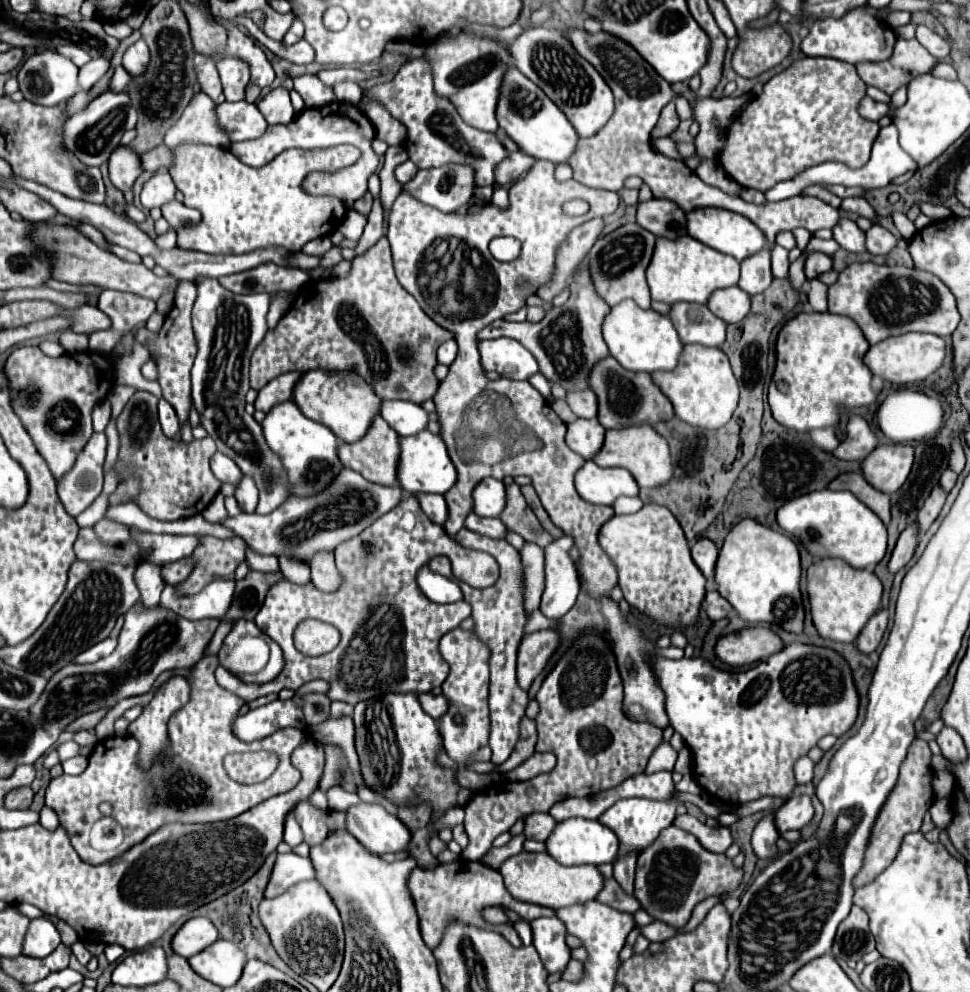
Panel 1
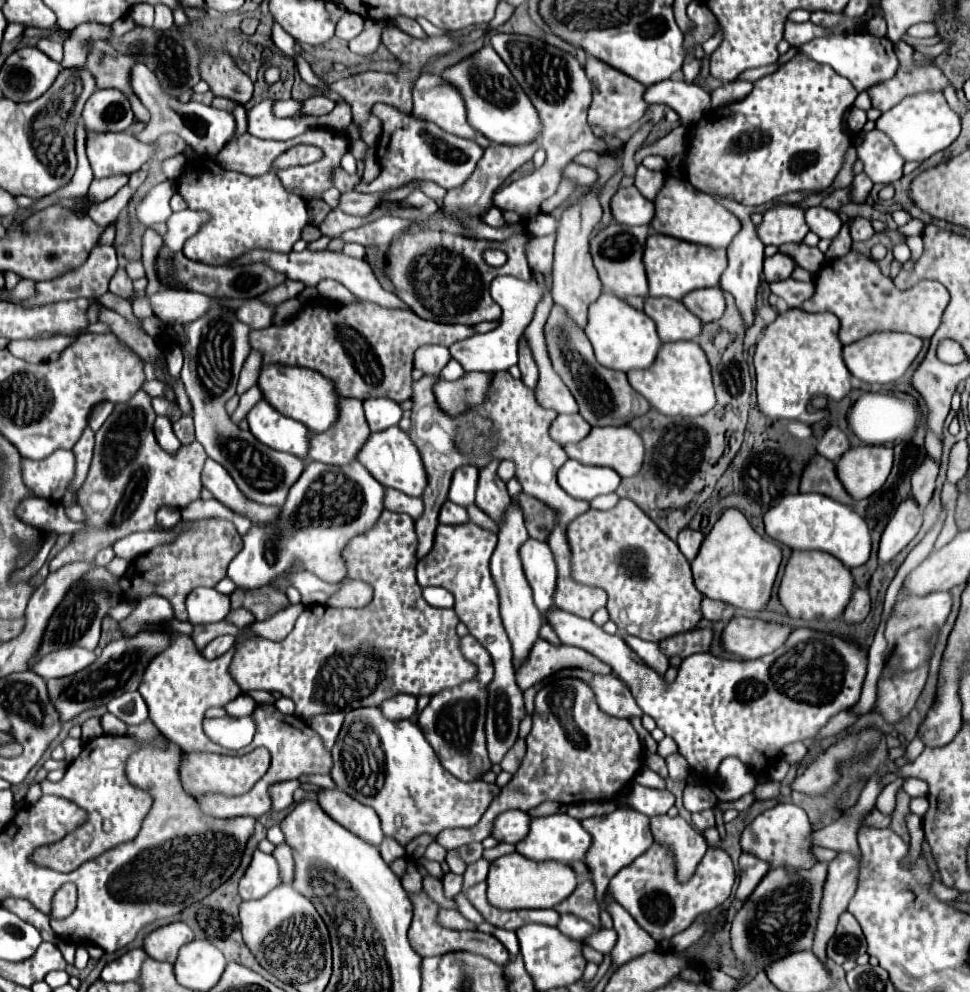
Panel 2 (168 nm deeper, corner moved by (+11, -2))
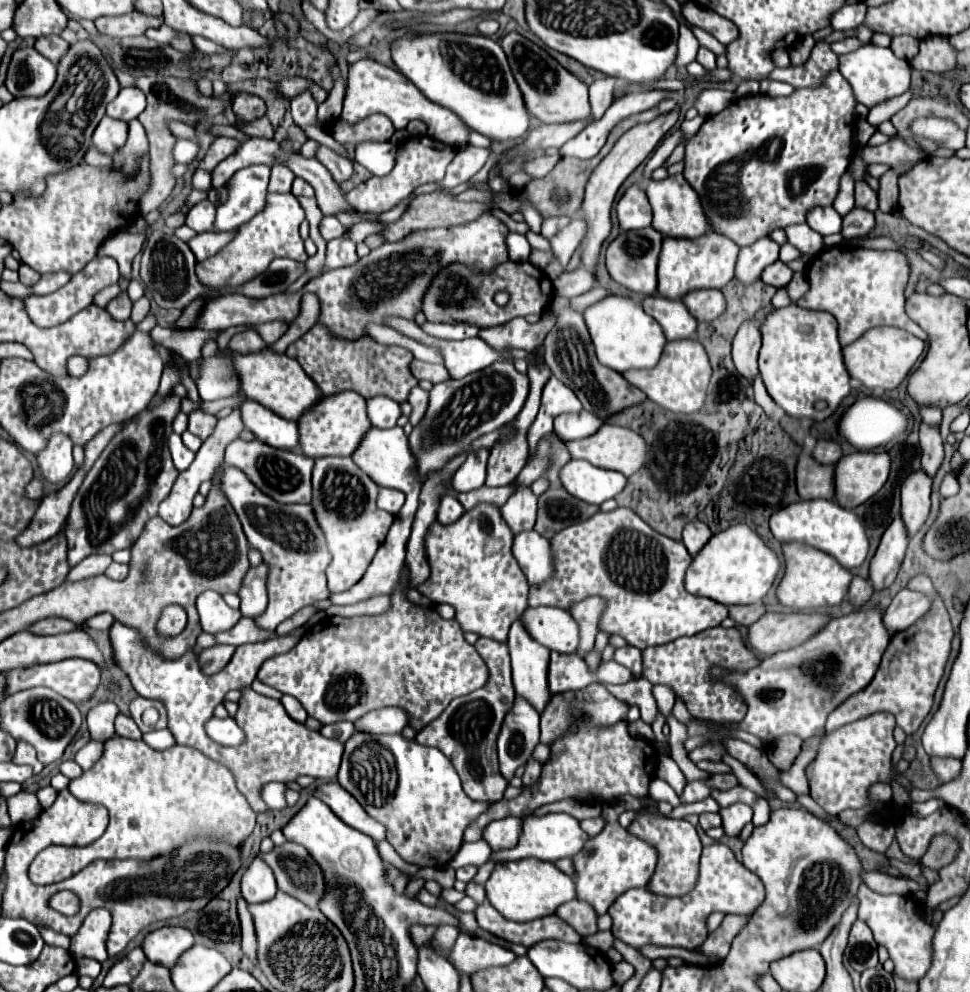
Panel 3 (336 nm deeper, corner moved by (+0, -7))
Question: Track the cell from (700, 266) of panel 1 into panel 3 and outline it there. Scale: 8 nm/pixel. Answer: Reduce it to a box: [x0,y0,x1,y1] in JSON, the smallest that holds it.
[658,234,740,300]

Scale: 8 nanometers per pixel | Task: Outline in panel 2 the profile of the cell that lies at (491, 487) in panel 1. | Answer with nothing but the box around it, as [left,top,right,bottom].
[449,465,479,505]

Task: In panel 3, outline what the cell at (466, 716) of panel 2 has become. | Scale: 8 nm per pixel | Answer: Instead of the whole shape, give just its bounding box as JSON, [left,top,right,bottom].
[416,638,514,802]

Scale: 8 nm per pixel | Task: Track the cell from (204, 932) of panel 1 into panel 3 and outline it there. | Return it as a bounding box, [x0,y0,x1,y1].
[142,926,194,968]

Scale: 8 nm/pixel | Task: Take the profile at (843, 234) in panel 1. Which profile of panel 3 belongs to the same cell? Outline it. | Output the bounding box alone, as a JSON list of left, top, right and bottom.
[808,208,842,236]

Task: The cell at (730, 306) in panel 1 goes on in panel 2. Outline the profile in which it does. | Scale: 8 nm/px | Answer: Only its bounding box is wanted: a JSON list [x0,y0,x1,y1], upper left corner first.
[683,287,725,323]

